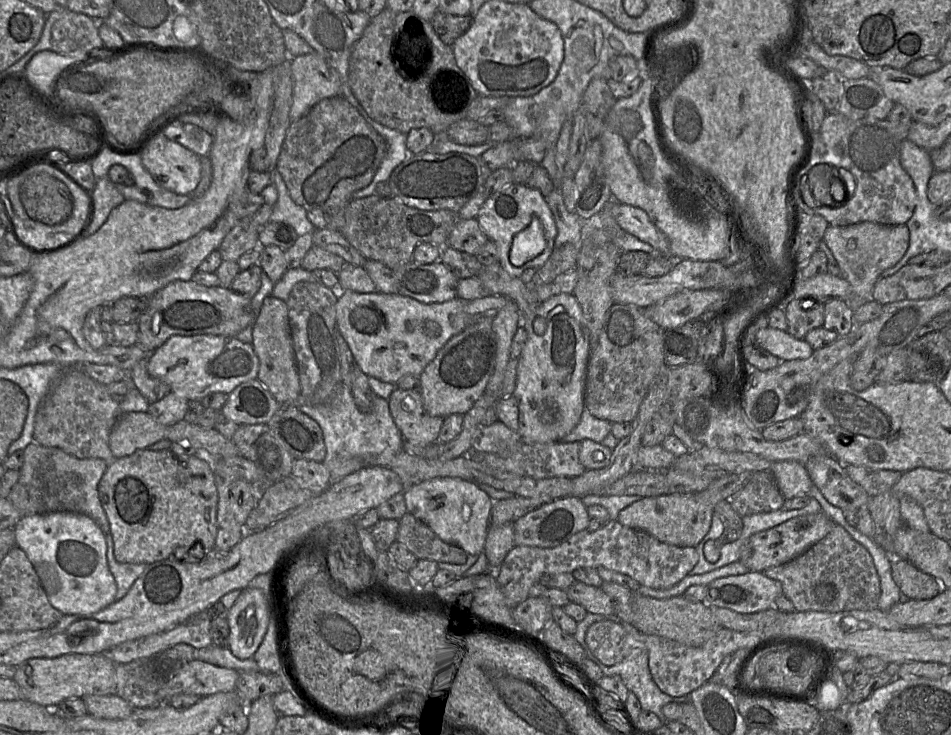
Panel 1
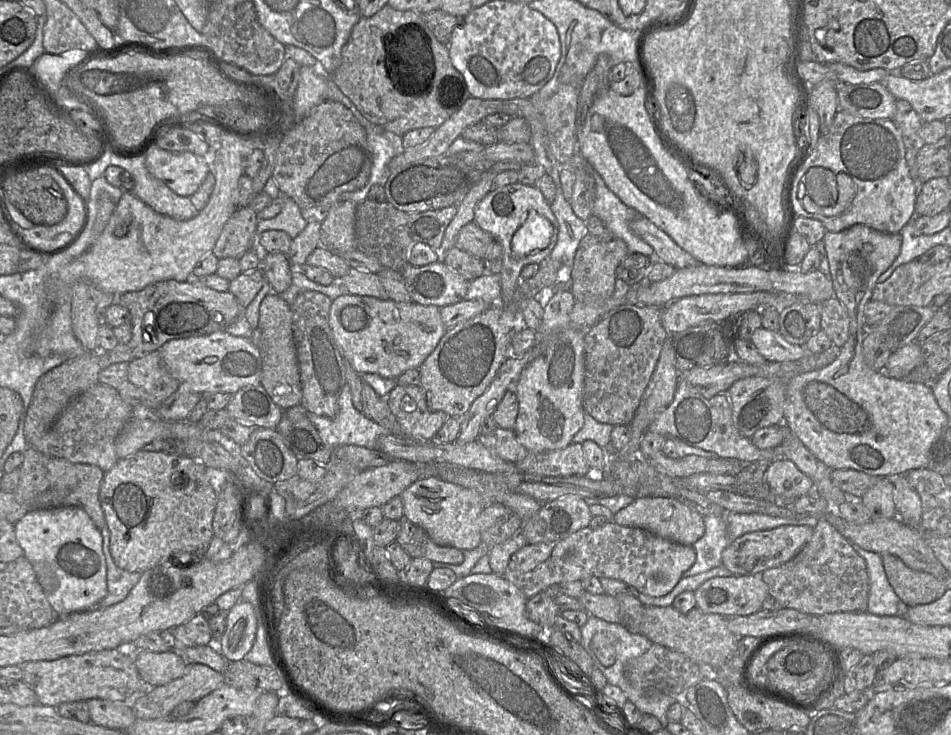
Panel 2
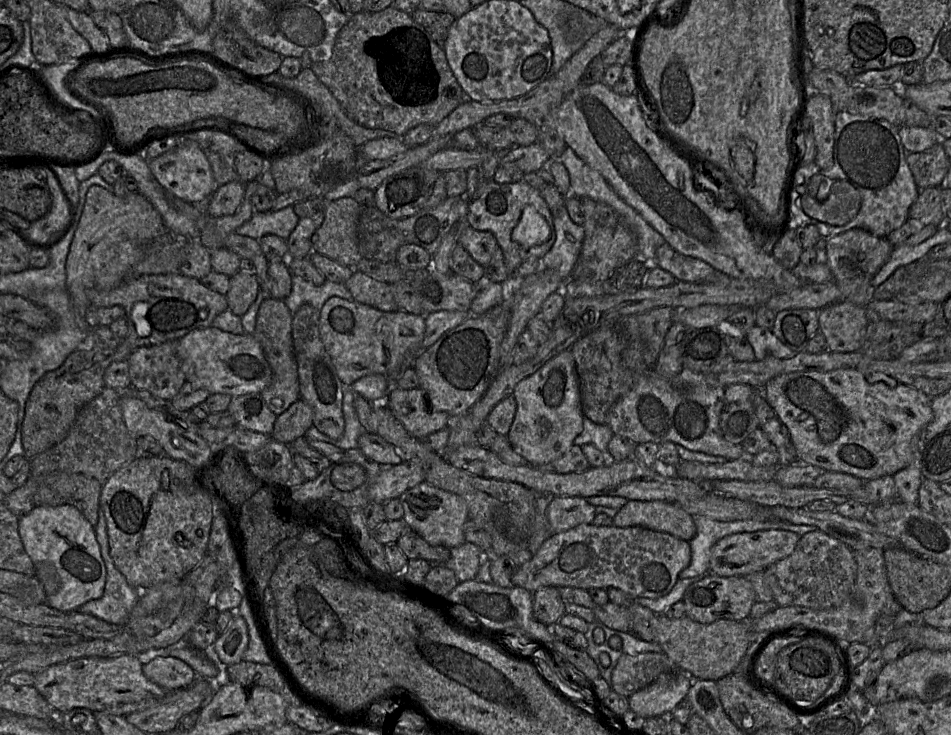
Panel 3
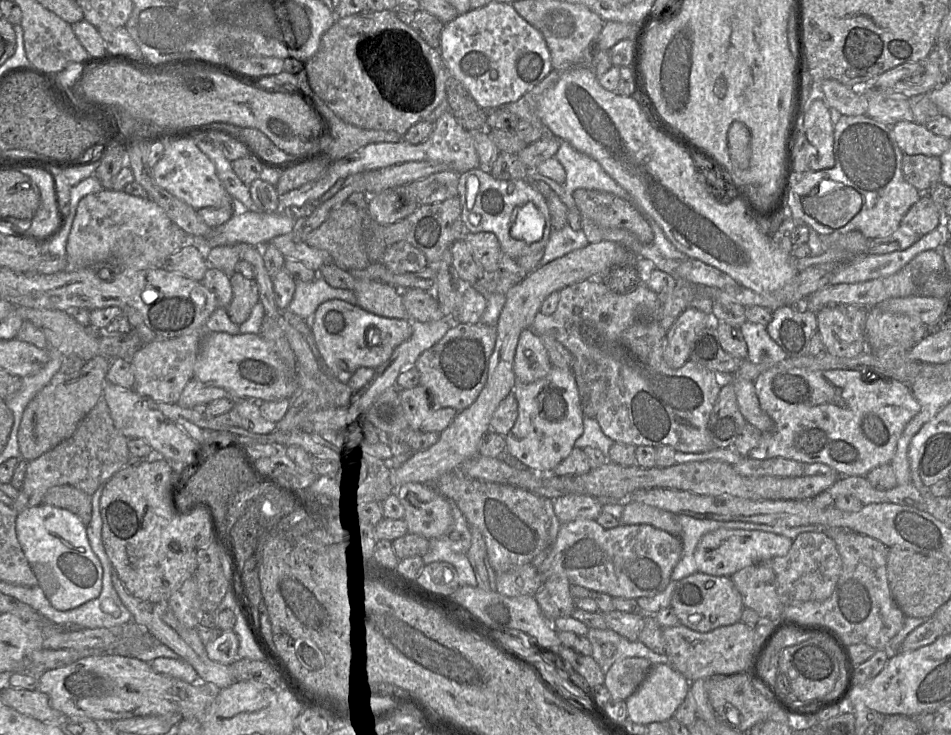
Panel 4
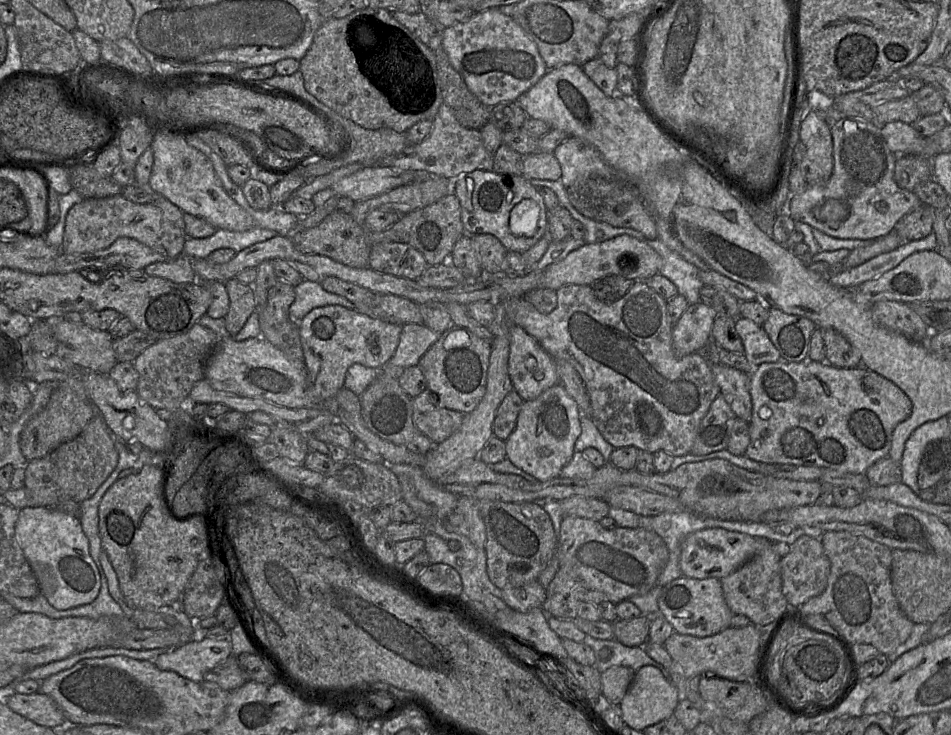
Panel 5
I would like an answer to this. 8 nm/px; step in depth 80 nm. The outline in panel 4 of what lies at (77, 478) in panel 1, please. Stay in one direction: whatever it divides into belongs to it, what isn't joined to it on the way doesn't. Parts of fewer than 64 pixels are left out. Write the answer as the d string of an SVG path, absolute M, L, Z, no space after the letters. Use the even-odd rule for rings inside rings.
M71 485L51 487L43 497L43 504L71 511L87 525L92 518L92 496Z

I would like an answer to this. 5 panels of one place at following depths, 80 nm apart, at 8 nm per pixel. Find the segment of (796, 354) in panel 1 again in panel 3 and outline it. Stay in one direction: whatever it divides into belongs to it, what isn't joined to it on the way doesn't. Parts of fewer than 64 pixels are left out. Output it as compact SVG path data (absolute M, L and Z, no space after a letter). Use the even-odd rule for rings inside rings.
M755 325L746 333L745 337L754 350L756 361L762 361L767 356L788 359L796 355L770 329Z

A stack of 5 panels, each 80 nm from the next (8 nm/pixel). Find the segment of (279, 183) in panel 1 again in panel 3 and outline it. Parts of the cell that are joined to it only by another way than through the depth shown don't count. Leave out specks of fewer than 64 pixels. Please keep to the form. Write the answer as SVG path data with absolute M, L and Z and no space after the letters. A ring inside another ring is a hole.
M293 206L279 211L254 212L249 220L239 226L235 233L260 240L266 235L276 235L288 239L300 218Z

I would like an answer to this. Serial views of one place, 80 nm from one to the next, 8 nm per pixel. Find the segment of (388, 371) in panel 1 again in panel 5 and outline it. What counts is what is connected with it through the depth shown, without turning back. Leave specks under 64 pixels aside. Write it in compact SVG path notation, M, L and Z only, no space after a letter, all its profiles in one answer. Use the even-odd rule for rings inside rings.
M327 305L313 309L297 324L300 328L300 338L304 354L304 363L308 370L309 379L313 380L314 394L325 401L333 397L344 387L346 373L353 364L381 369L393 356L400 341L402 325L372 318L360 313L355 308L341 305Z

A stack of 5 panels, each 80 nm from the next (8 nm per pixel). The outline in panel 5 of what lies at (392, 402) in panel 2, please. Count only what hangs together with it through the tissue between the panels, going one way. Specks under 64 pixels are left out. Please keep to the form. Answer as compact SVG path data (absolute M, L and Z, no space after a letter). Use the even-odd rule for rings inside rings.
M428 388L412 398L414 425L434 445L449 438L461 426L465 416L459 411L439 407L438 399L437 393Z

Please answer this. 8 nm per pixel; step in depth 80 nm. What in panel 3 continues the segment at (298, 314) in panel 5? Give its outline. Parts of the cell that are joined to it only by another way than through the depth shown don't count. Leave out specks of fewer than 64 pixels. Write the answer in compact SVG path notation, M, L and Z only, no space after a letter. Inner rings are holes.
M292 276L291 293L284 299L291 313L295 313L303 304L321 309L331 297L353 300L351 293L342 283L326 280L322 285L314 285L299 276Z

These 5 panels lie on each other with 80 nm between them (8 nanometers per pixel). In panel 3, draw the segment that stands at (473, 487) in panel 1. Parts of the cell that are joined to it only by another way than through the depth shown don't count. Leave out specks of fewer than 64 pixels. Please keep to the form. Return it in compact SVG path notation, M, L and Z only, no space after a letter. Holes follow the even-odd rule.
M423 481L406 490L399 498L404 509L403 520L408 529L416 532L430 545L453 548L466 542L464 524L468 520L468 509L460 496Z

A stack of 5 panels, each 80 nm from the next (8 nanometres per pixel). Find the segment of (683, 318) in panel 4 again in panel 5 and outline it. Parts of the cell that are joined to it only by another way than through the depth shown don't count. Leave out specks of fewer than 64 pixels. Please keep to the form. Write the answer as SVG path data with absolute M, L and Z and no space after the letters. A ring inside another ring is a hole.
M703 301L690 305L672 329L672 347L677 358L696 353L711 337L717 312Z

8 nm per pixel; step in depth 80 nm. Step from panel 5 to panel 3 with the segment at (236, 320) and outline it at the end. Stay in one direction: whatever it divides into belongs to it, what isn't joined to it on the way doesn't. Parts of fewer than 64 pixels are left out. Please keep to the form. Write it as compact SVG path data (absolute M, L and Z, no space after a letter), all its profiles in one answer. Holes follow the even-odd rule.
M238 271L230 277L229 291L226 294L227 310L242 317L255 301L259 290L260 284L255 274L247 275Z

